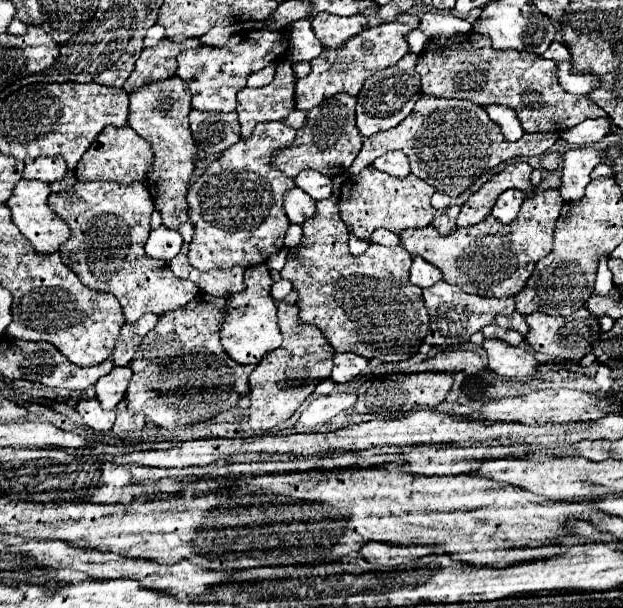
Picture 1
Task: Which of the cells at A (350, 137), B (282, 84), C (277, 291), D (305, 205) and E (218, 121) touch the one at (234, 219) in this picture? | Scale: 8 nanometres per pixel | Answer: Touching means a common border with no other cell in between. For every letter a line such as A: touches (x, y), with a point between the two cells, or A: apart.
A: touches (276, 152)
B: touches (260, 123)
C: apart
D: touches (284, 207)
E: touches (231, 146)

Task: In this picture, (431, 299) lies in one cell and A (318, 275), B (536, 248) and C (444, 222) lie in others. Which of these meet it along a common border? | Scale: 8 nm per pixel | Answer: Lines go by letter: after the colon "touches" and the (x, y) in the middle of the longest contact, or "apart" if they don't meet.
A: touches (428, 314)
B: touches (474, 293)
C: apart

